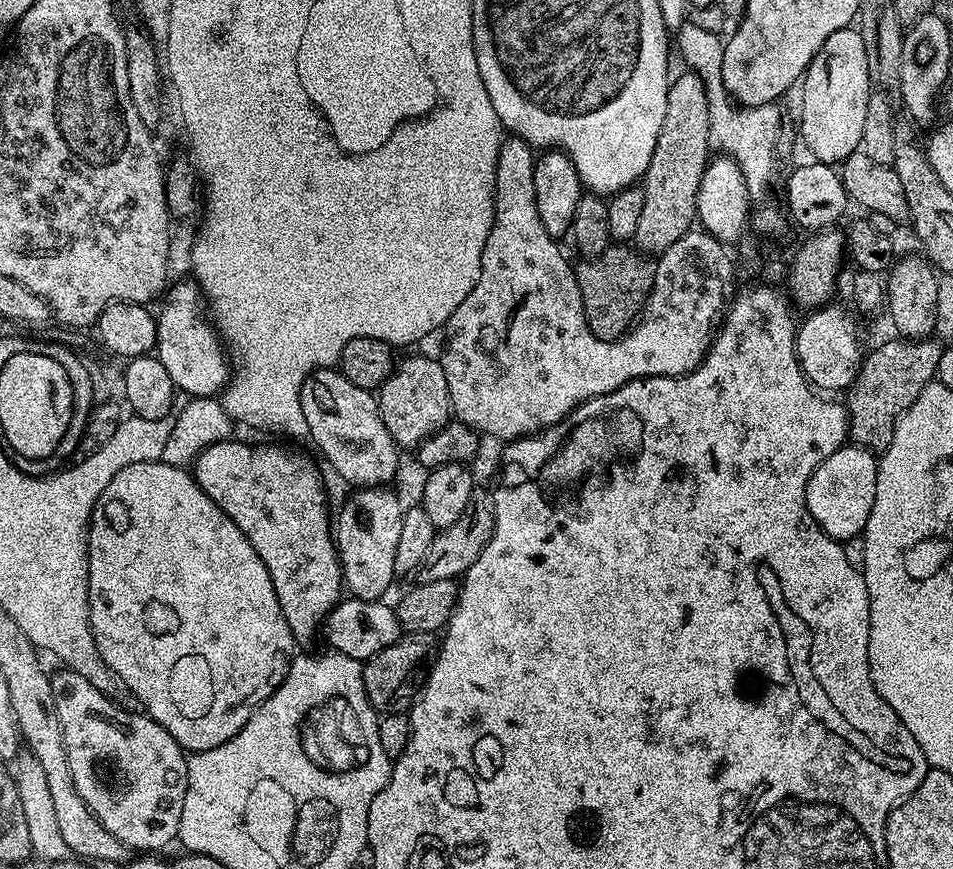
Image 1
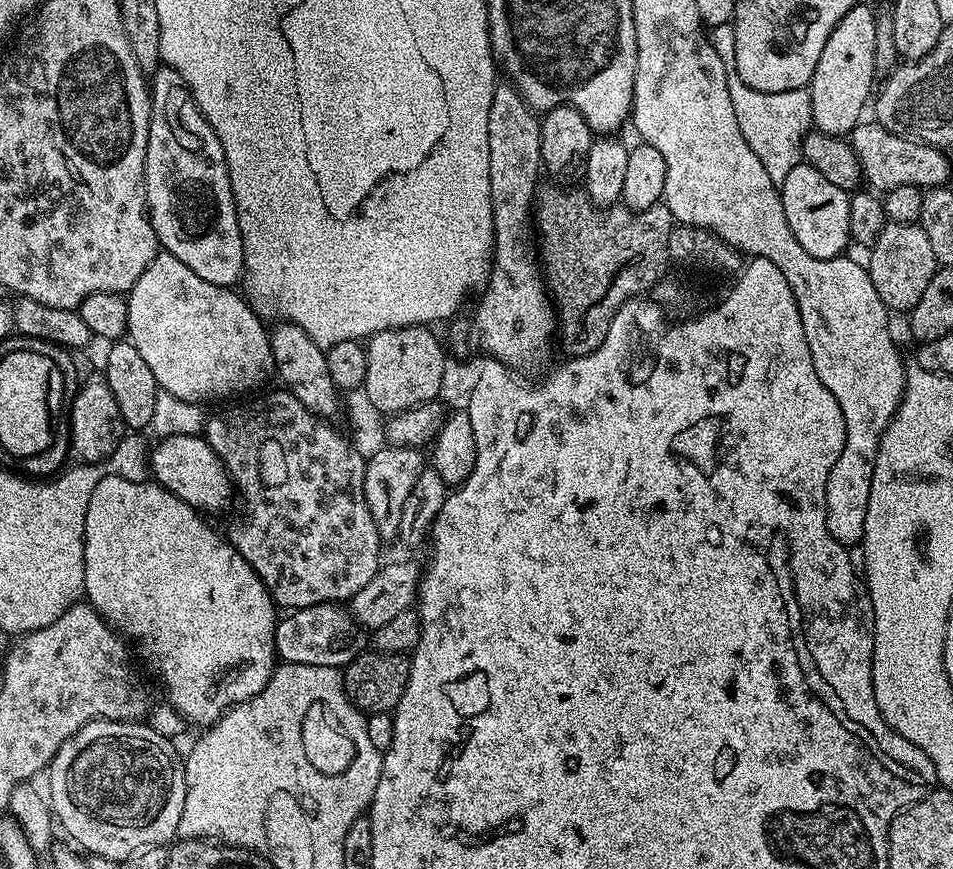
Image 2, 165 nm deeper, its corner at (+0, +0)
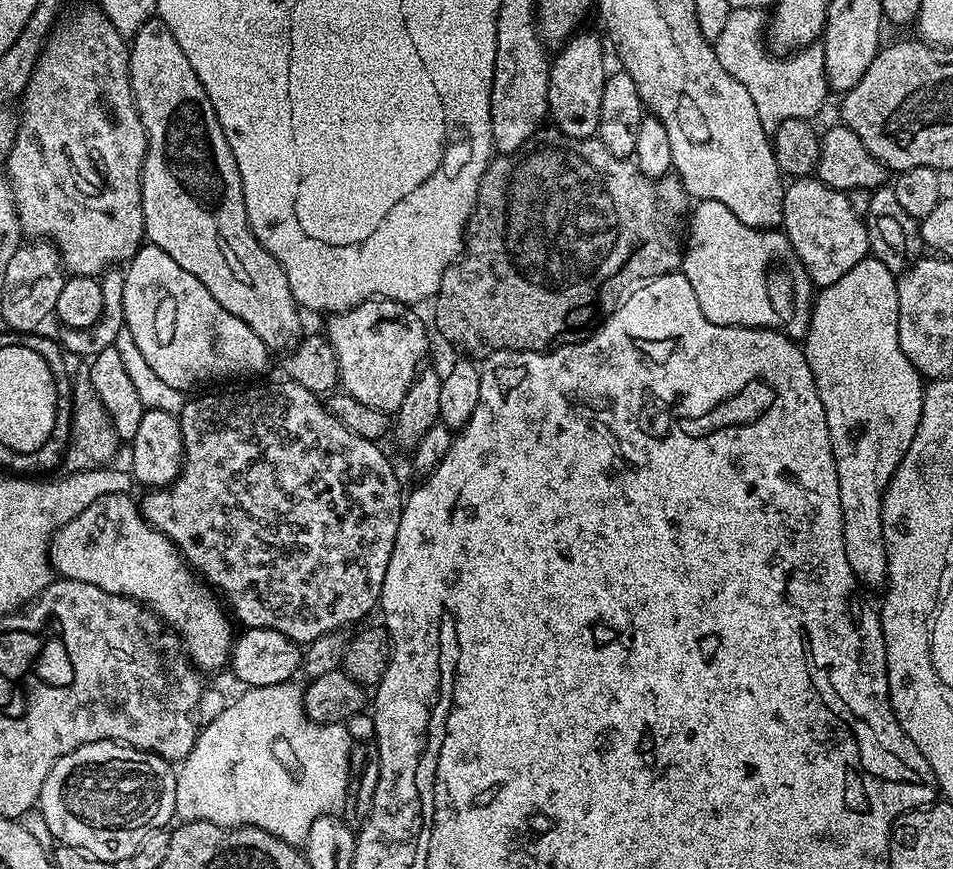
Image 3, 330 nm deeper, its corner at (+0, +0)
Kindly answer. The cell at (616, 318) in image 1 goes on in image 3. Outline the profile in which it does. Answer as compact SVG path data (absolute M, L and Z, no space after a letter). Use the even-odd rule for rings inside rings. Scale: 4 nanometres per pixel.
M541 126L536 133L529 138L518 150L506 152L497 155L488 161L488 168L482 174L482 182L478 186L478 198L472 207L472 213L468 219L468 223L464 225L464 251L460 253L456 261L442 274L442 282L438 286L434 297L434 305L436 304L436 328L440 331L440 336L444 340L449 340L456 348L461 348L461 353L472 354L468 352L480 352L479 354L487 354L489 352L546 352L554 348L562 348L566 344L577 343L589 335L603 321L604 317L616 307L618 301L633 286L639 285L645 280L652 280L655 276L664 276L667 272L677 271L680 267L682 259L682 249L686 244L686 221L690 216L690 197L684 183L680 181L680 177L675 174L660 176L655 180L646 174L640 172L640 167L631 159L615 156L610 154L610 150L606 150L604 143L599 138L570 138L561 134L560 129L555 126Z

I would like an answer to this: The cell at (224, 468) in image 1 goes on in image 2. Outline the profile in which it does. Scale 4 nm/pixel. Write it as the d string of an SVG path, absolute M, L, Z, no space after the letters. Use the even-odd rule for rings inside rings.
M203 435L166 436L159 443L150 452L150 476L155 483L170 489L201 514L220 512L231 496L233 499L232 477L228 475L223 458L214 452Z

